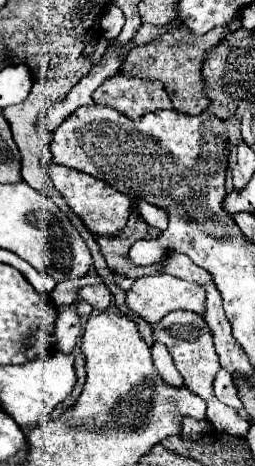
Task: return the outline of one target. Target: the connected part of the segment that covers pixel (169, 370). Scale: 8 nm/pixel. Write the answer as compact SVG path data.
M153 345L153 363L155 363L157 371L161 373L161 377L167 385L173 385L173 387L183 385L183 377L177 373L177 369L173 365L173 359L171 359L165 345Z

